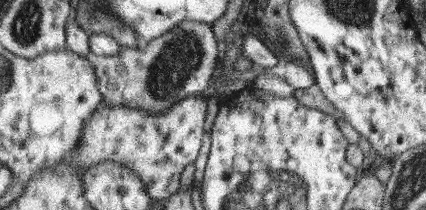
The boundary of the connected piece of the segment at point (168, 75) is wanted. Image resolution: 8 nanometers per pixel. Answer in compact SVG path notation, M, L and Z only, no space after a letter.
M190 19L178 23L178 26L166 36L160 36L142 48L126 48L116 56L100 56L91 53L86 56L86 59L92 63L98 75L104 101L112 105L122 103L128 107L140 107L142 111L154 114L162 113L178 101L190 95L197 96L198 92L204 92L206 88L210 88L208 86L213 80L212 74L218 66L218 54L220 54L220 46L216 40L216 32L212 30L212 24Z

